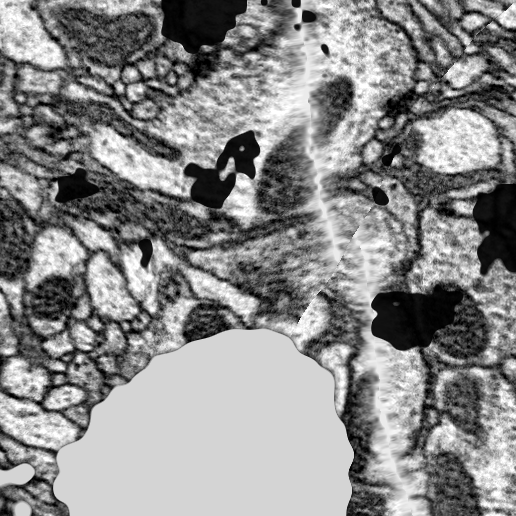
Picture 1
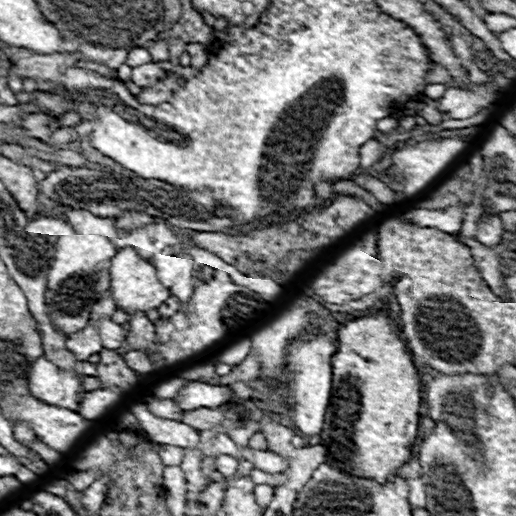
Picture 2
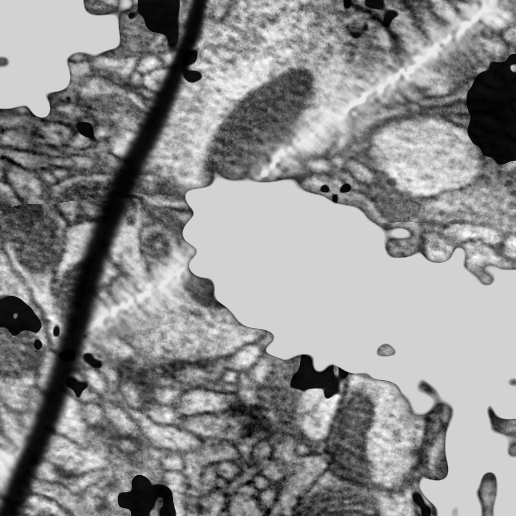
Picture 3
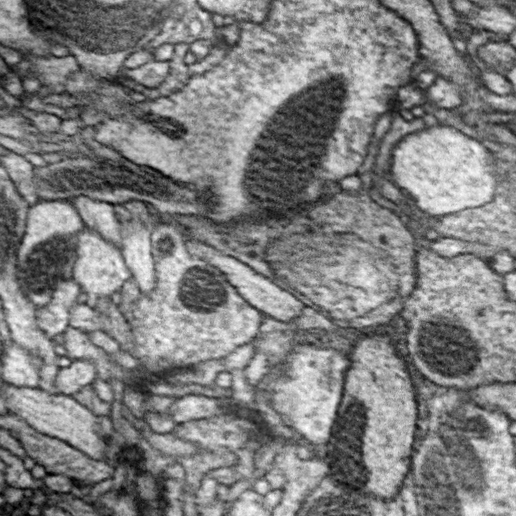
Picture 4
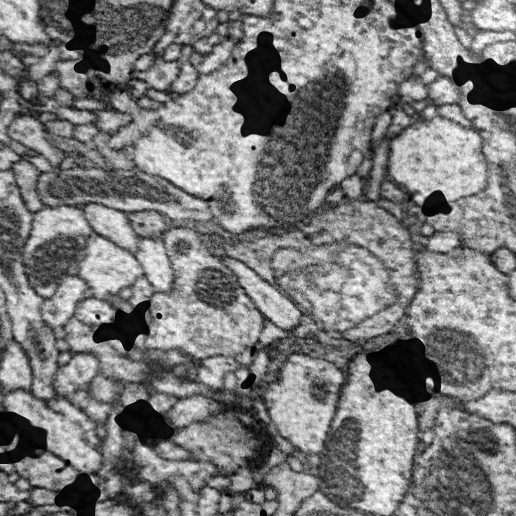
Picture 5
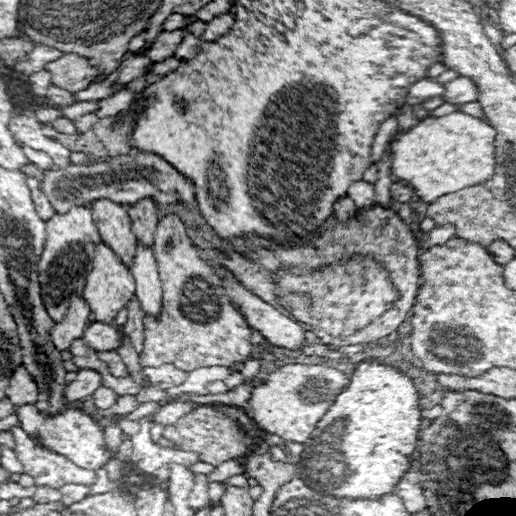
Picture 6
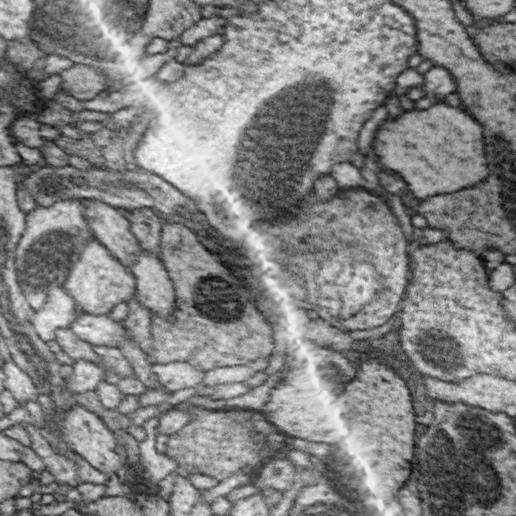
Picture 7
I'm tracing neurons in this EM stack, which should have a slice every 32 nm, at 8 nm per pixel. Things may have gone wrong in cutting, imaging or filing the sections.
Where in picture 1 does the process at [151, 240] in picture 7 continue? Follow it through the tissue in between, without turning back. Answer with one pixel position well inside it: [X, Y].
[130, 229]

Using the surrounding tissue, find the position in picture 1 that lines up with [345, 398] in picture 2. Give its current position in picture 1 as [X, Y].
[364, 404]

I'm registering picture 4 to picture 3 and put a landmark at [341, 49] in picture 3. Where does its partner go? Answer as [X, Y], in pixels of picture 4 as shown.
[373, 50]

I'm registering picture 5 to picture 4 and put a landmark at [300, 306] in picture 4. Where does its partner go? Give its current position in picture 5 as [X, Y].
[297, 314]

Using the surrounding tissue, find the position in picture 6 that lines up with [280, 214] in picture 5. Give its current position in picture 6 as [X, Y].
[281, 218]

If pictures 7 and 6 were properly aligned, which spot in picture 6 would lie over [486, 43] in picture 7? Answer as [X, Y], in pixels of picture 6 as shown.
[513, 59]

